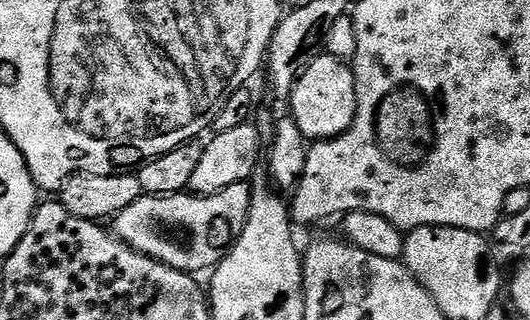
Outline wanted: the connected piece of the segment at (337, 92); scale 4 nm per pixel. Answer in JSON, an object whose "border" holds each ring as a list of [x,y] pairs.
{"border":[[[324,52],[317,55],[304,70],[301,71],[293,92],[287,99],[288,113],[299,124],[299,132],[310,140],[337,138],[347,128],[351,128],[351,120],[355,120],[357,93],[355,92],[355,76],[352,69],[342,59]]]}

